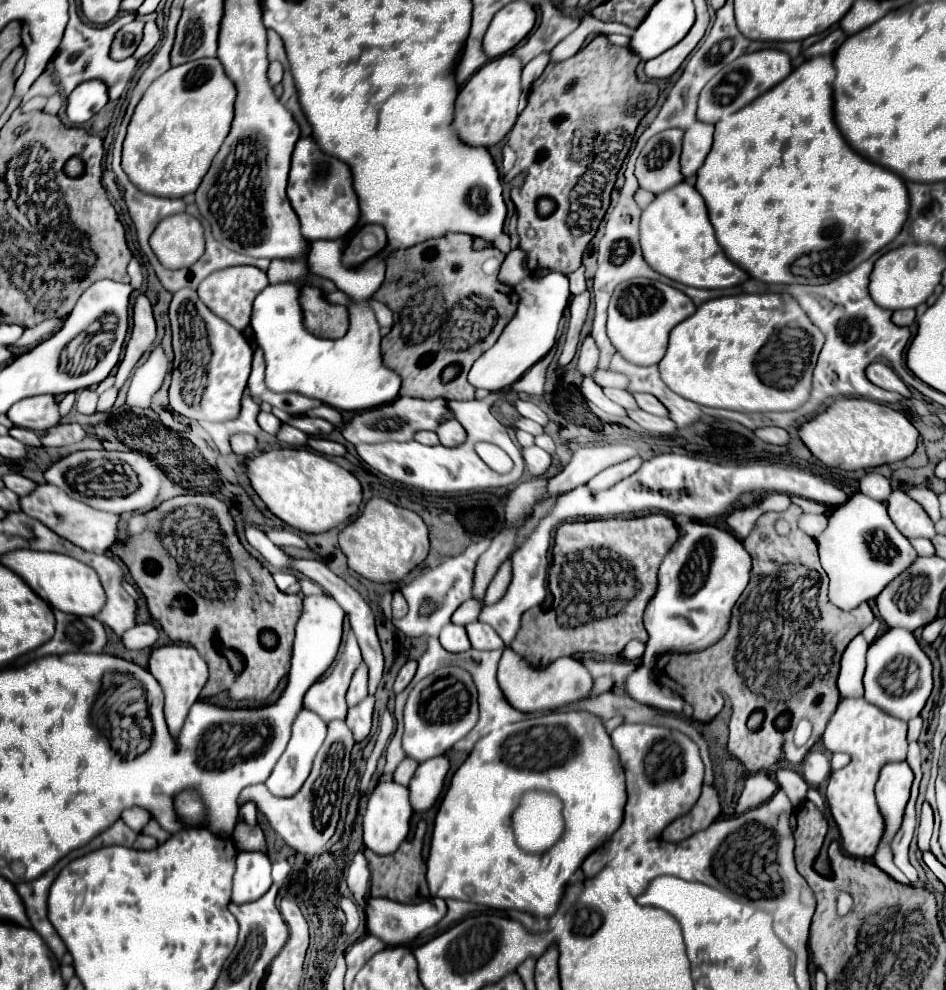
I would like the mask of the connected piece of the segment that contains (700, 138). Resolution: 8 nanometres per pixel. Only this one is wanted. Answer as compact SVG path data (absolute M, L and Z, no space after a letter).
M694 122L682 138L682 154L680 154L680 172L688 180L692 178L698 168L704 164L704 158L708 156L712 148L712 134L714 126L704 122Z

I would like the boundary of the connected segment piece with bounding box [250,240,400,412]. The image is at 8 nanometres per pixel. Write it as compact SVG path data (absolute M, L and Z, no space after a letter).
M344 240L312 242L306 268L310 276L332 280L336 288L350 298L350 328L346 336L324 340L312 336L304 328L298 300L303 283L268 285L253 302L250 326L256 344L264 352L266 386L272 392L298 392L330 404L336 410L360 412L392 402L400 390L400 376L382 364L380 326L370 306L370 298L384 282L385 264L376 264L372 268L346 268L342 264L342 254Z

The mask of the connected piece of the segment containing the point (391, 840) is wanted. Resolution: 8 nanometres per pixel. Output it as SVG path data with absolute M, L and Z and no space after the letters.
M394 780L378 784L376 790L368 798L366 814L362 820L366 848L370 848L372 852L382 854L382 856L394 854L410 832L410 818L412 818L412 806L408 802L408 788L396 784Z

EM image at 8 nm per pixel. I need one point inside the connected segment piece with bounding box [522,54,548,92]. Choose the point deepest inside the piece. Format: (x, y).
(534, 68)

